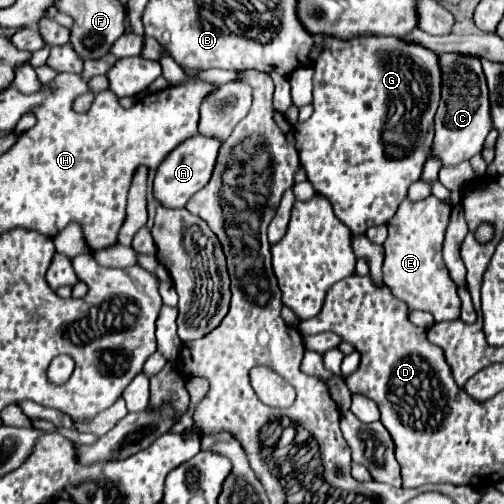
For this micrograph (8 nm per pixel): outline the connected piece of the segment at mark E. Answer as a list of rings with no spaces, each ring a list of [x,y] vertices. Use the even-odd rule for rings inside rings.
[[[434,196],[420,202],[404,200],[398,212],[388,220],[388,238],[384,242],[384,284],[392,294],[404,300],[412,310],[424,310],[434,316],[436,322],[460,318],[460,298],[456,284],[452,282],[448,268],[442,260],[442,242],[450,218],[450,206]]]

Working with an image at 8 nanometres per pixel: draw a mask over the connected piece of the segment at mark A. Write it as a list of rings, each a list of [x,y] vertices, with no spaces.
[[[198,134],[196,138],[188,138],[188,142],[182,142],[164,158],[164,162],[158,166],[156,178],[154,178],[154,196],[156,200],[166,208],[184,208],[186,202],[210,180],[210,174],[214,170],[214,162],[218,156],[220,140],[212,136]]]

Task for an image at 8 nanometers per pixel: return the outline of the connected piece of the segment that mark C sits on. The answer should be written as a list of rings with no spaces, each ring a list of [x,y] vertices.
[[[440,54],[440,70],[444,70],[442,98],[436,112],[436,134],[432,150],[438,154],[444,166],[470,160],[474,154],[480,154],[488,132],[494,128],[490,118],[490,100],[486,78],[476,56],[462,54]]]

